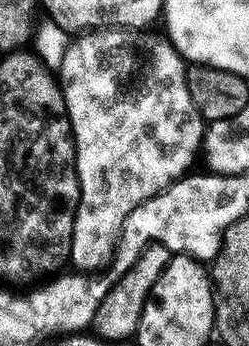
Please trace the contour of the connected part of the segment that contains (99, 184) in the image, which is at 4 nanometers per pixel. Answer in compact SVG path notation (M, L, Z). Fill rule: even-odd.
M92 28L78 33L70 41L65 55L59 67L59 81L61 90L65 94L65 107L69 113L69 123L73 129L73 142L77 145L77 175L81 180L81 199L77 205L77 215L73 221L73 240L71 252L69 253L72 265L80 273L93 276L96 270L112 267L113 257L117 255L117 247L121 241L123 226L127 216L139 208L147 200L151 200L159 192L163 192L180 178L190 173L193 161L198 161L199 151L203 146L203 139L207 129L201 113L195 108L191 100L191 92L187 88L187 76L185 75L187 63L181 53L173 46L164 33L152 34L149 28Z

